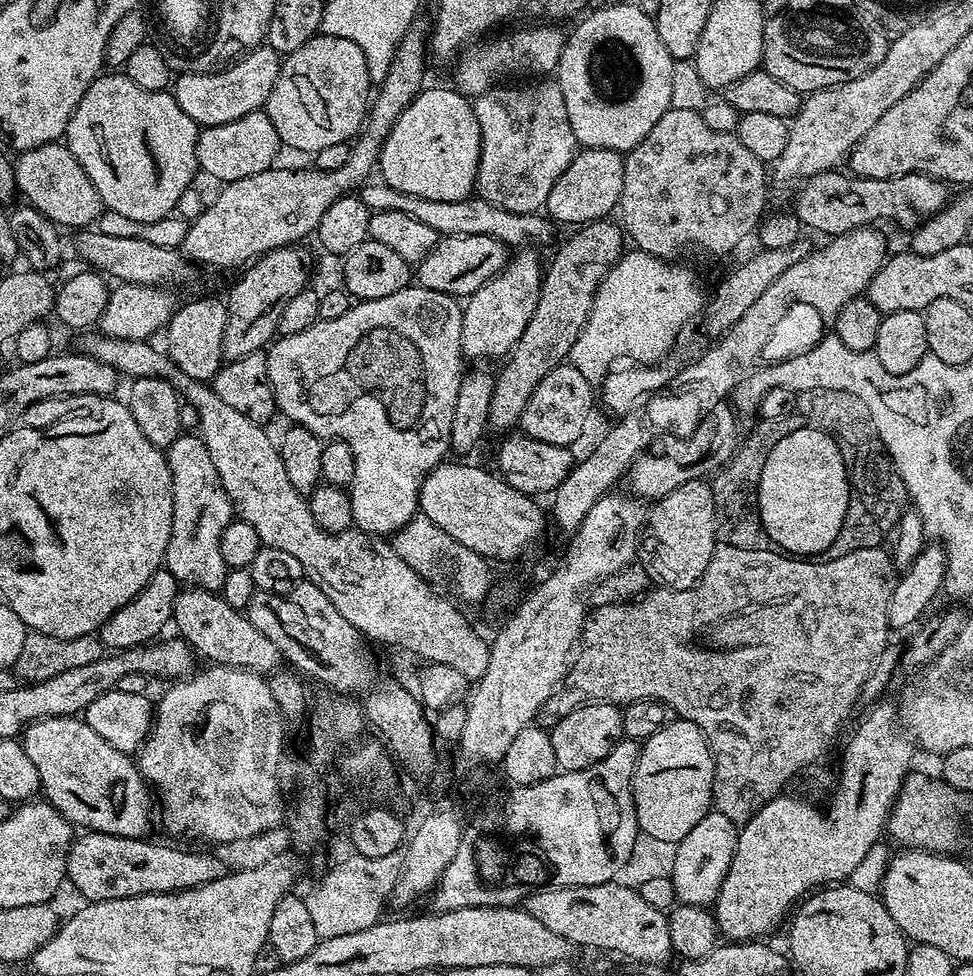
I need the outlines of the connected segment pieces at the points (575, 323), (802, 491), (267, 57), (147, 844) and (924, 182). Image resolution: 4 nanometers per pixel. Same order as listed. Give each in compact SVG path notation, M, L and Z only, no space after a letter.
M612 218L595 220L592 224L577 227L573 232L576 233L553 254L552 261L549 264L547 261L542 272L534 318L526 322L522 338L516 341L516 347L507 357L508 365L496 372L488 427L492 430L497 428L500 434L519 425L522 410L526 410L526 402L530 402L530 394L534 394L538 382L542 382L550 370L571 357L574 342L578 342L578 334L582 334L588 325L598 286L603 282L605 274L620 261L626 248L626 233Z
M810 427L789 434L777 452L772 452L772 460L766 460L762 466L759 491L761 522L769 541L785 554L821 553L825 545L838 538L840 523L848 517L844 507L844 468L838 467L836 448L828 441L829 436L822 429Z
M261 46L243 53L232 63L236 62L229 68L221 67L212 72L182 72L175 77L174 95L178 106L182 106L184 113L198 126L222 126L226 122L234 122L234 118L246 118L246 114L261 111L267 105L270 90L274 90L274 82L278 82L281 53Z
M105 832L77 835L70 853L70 884L85 897L85 901L130 898L142 894L181 892L214 882L226 874L226 867L212 852L187 852L168 844L155 844L152 838L115 836Z
M840 170L823 172L811 176L795 193L794 214L805 229L825 232L825 237L831 238L855 228L879 225L879 220L893 220L898 227L912 230L921 221L942 211L950 199L949 185L934 176L927 176L925 172L911 172L890 178L866 178L855 174L848 176L843 176Z

